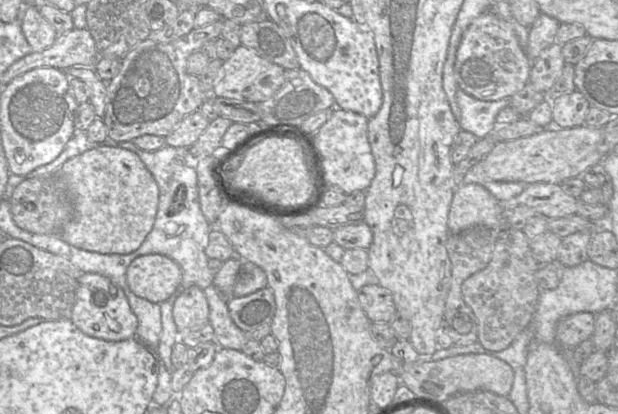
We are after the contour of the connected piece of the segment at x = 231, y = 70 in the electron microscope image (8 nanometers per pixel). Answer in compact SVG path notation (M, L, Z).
M239 45L222 64L222 77L209 95L260 103L268 100L282 86L285 69L261 57L254 49Z

